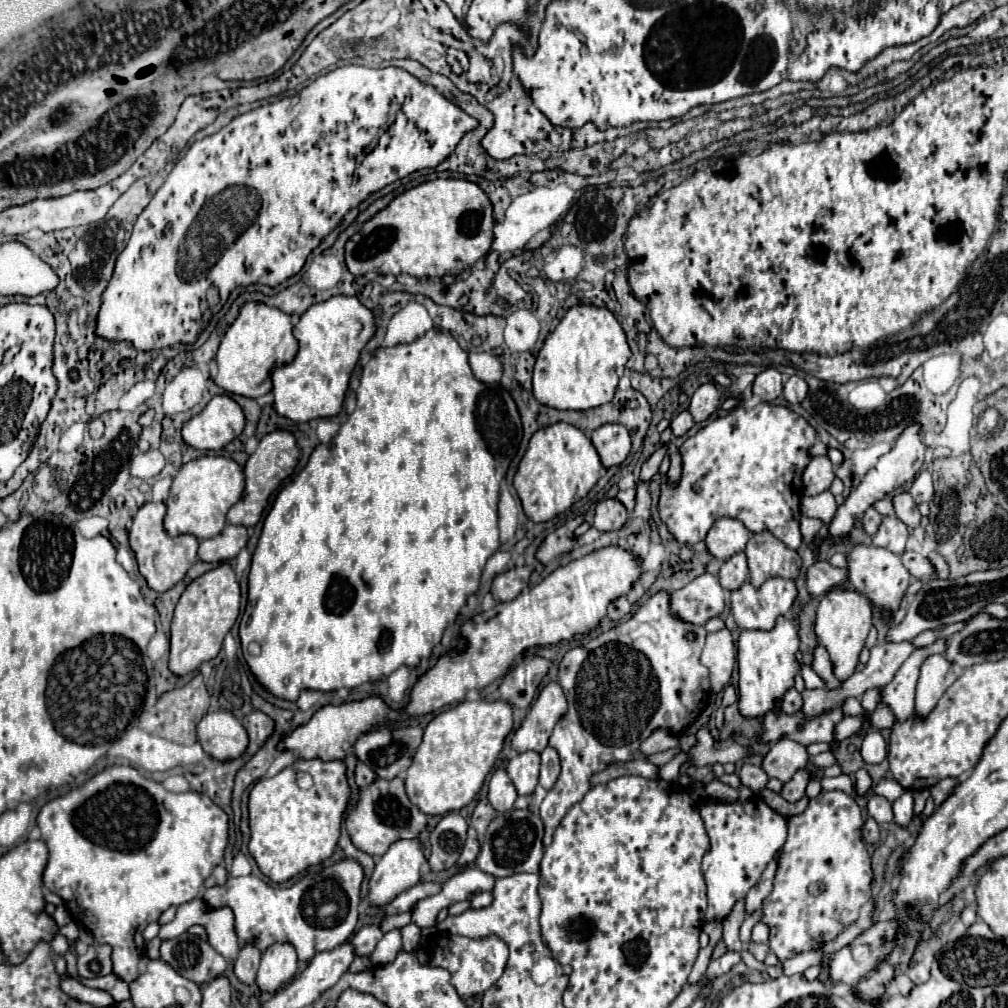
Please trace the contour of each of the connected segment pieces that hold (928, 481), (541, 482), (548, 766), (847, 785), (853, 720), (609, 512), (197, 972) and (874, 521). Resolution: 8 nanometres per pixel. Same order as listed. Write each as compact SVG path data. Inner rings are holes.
M928 470L922 472L922 474L916 478L916 482L914 482L912 488L910 488L910 494L912 494L912 498L916 500L916 504L922 504L922 502L930 502L930 500L932 500L934 488L932 488L932 476L930 476Z
M558 422L538 430L514 476L514 488L520 496L524 514L532 522L548 522L584 498L600 480L600 458L590 438L576 426Z
M546 748L542 752L542 764L540 764L540 786L550 790L560 774L560 758L554 748Z
M846 774L836 776L836 778L822 778L822 790L842 790L846 794L854 794L854 784Z
M846 716L838 726L836 726L836 740L844 740L852 734L856 734L860 730L860 726L864 724L862 718L856 718L856 716Z
M608 498L596 506L596 516L592 526L600 532L612 532L612 530L620 530L626 520L628 520L628 512L624 504L618 502L616 498Z
M190 932L164 940L160 946L160 956L180 976L196 984L208 984L226 970L226 960L208 942L192 936Z
M868 508L868 510L866 510L866 514L864 514L864 518L862 518L862 526L864 526L864 530L866 530L868 536L874 538L874 534L878 532L878 526L880 526L882 518L884 518L884 516L878 514L874 508Z

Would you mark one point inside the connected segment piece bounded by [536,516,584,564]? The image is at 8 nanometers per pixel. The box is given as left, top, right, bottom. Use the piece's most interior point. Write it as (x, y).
(559, 542)

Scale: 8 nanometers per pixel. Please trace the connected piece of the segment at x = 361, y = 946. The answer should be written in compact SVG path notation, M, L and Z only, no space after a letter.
M364 926L364 928L360 928L360 930L350 938L350 944L354 946L354 954L356 954L356 956L370 956L382 936L384 936L384 934L380 932L378 926Z

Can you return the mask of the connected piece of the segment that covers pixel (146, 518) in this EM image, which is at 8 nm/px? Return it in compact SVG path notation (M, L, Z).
M148 502L138 510L138 514L134 516L134 524L130 528L130 548L136 556L140 574L146 578L148 588L152 588L154 592L166 592L174 584L178 584L186 576L188 568L196 562L196 550L198 550L196 536L186 534L186 536L170 538L166 534L164 526L162 526L164 514L166 514L166 506L162 502L158 502L158 504Z

